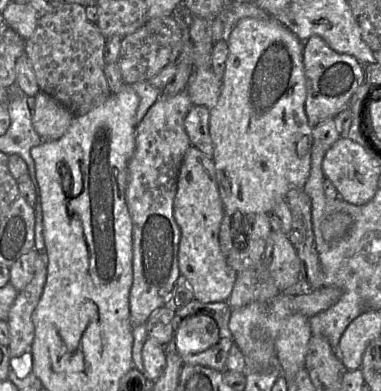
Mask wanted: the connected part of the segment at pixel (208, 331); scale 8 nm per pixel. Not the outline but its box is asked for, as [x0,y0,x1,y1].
[164,314,219,364]

